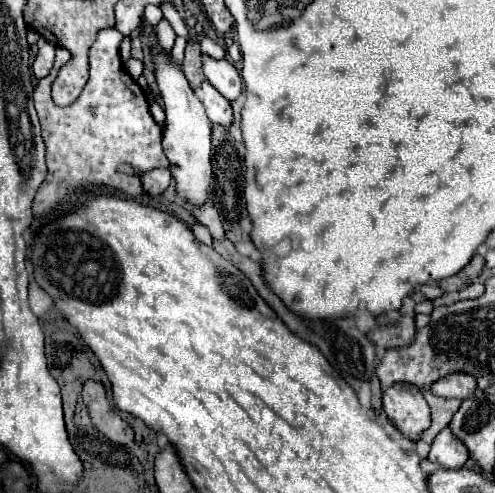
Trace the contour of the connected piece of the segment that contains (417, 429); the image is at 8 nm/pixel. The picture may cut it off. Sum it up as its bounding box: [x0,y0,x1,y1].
[384,384,430,440]

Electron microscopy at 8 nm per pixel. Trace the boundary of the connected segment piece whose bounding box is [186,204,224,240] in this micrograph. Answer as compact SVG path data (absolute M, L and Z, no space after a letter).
M186 204L186 208L190 210L190 214L200 222L204 224L210 234L216 238L216 240L222 240L224 238L224 228L220 224L220 218L218 218L218 212L210 206L210 204L202 204L202 206L194 206L194 204Z

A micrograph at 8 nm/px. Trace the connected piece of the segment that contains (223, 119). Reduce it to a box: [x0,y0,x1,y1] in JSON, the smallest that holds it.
[202,80,232,126]

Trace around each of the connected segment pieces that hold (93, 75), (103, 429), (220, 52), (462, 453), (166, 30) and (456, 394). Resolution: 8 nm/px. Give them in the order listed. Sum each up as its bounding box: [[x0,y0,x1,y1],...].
[[32,28,170,216],[82,380,134,444],[200,36,224,58],[428,428,468,470],[156,18,176,50],[430,374,476,400]]

